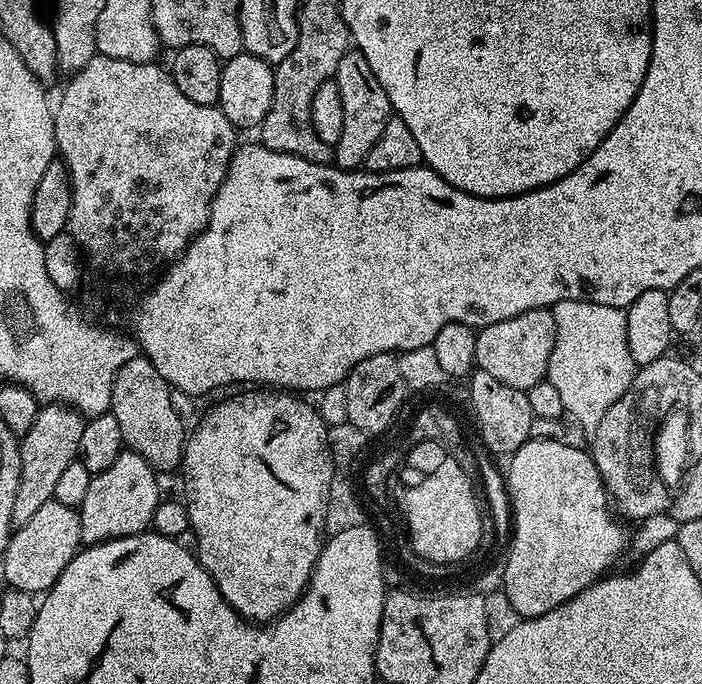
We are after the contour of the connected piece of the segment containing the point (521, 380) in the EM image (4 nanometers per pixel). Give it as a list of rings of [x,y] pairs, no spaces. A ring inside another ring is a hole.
[[[548,308],[526,310],[514,318],[494,322],[477,331],[476,368],[498,378],[498,382],[506,382],[506,386],[527,392],[530,386],[547,377],[555,337],[554,318]]]

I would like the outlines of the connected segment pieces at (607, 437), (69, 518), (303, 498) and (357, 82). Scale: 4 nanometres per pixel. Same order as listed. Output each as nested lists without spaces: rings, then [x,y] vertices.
[[[666,354],[637,371],[626,394],[622,394],[622,398],[618,398],[618,402],[606,410],[591,437],[591,458],[608,491],[611,507],[617,513],[620,511],[619,515],[625,521],[639,522],[651,515],[662,515],[669,511],[670,488],[667,485],[660,488],[664,482],[662,478],[656,480],[659,472],[652,470],[656,467],[655,440],[660,423],[673,411],[668,404],[674,409],[677,407],[672,402],[672,396],[676,396],[676,388],[680,388],[680,380],[684,380],[684,368],[680,368],[681,357],[672,355]]]
[[[51,500],[40,507],[30,522],[19,525],[8,539],[4,560],[4,580],[8,588],[17,588],[33,594],[47,593],[58,582],[62,570],[76,557],[82,547],[80,538],[80,513],[62,502]]]
[[[244,390],[241,396],[232,396],[229,400],[214,405],[201,418],[200,425],[193,432],[191,429],[190,435],[184,441],[182,500],[188,506],[191,535],[196,535],[194,555],[218,586],[224,601],[249,622],[271,622],[288,611],[304,595],[319,558],[320,520],[324,520],[324,492],[328,492],[328,448],[325,445],[330,438],[330,428],[324,423],[319,411],[313,405],[311,408],[304,400],[307,399],[288,390]]]
[[[348,51],[342,62],[338,62],[334,79],[338,91],[342,93],[343,111],[342,138],[338,138],[334,146],[334,164],[338,168],[356,170],[363,165],[366,154],[370,154],[374,142],[378,142],[382,129],[394,113],[390,106],[390,98],[386,98],[386,90],[382,90],[382,82],[378,82],[374,70],[370,70],[370,62],[366,62],[362,53]]]

